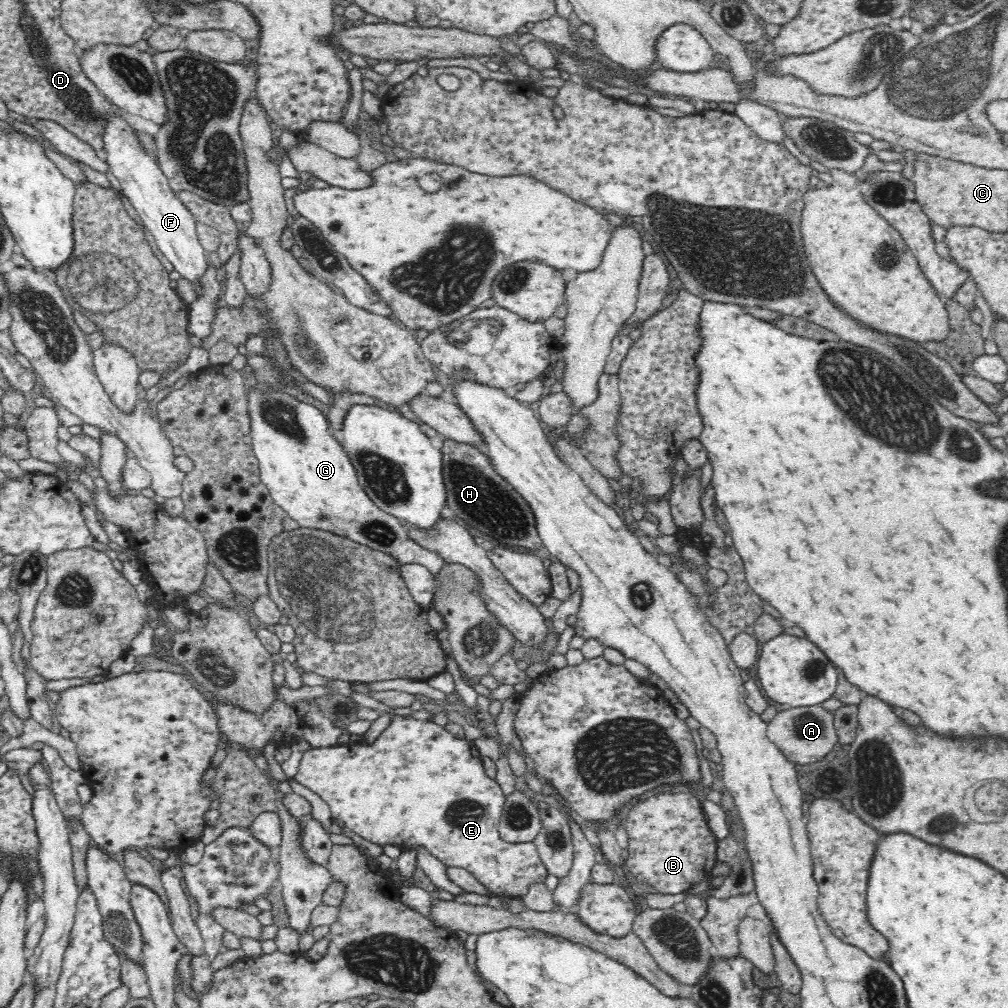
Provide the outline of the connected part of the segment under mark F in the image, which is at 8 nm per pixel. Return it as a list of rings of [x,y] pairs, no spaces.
[[[120,110],[118,116],[112,116],[104,128],[104,148],[102,154],[109,170],[119,180],[121,192],[128,198],[144,222],[145,228],[154,236],[158,250],[166,256],[172,268],[184,278],[190,286],[196,286],[194,292],[198,299],[206,294],[204,289],[204,276],[208,266],[215,260],[200,244],[196,229],[194,215],[184,206],[177,195],[172,192],[164,173],[159,168],[159,163],[152,161],[144,151],[133,134],[133,128]]]

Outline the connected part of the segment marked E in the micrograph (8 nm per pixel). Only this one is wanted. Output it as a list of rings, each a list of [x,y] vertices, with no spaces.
[[[396,714],[394,718],[391,718],[389,726],[372,744],[349,741],[348,743],[342,745],[336,744],[331,747],[310,747],[303,753],[298,772],[294,778],[300,785],[303,785],[318,795],[329,806],[333,818],[344,822],[345,826],[358,834],[358,836],[362,836],[362,838],[370,840],[370,842],[374,842],[374,844],[378,844],[381,847],[385,844],[393,844],[399,846],[401,849],[407,849],[408,847],[422,845],[432,853],[432,856],[441,860],[446,867],[465,868],[468,872],[471,872],[472,876],[487,890],[487,894],[491,894],[491,897],[495,899],[496,902],[502,898],[502,896],[508,896],[508,898],[523,898],[523,896],[528,894],[528,890],[530,890],[532,884],[542,884],[544,880],[548,878],[548,869],[544,861],[540,858],[540,853],[534,842],[509,843],[502,840],[499,833],[499,818],[505,803],[504,792],[497,784],[497,781],[486,774],[480,756],[479,750],[472,741],[466,738],[458,738],[448,732],[444,727],[428,721],[428,719],[418,720],[418,718],[412,718],[411,715],[402,716]]]

